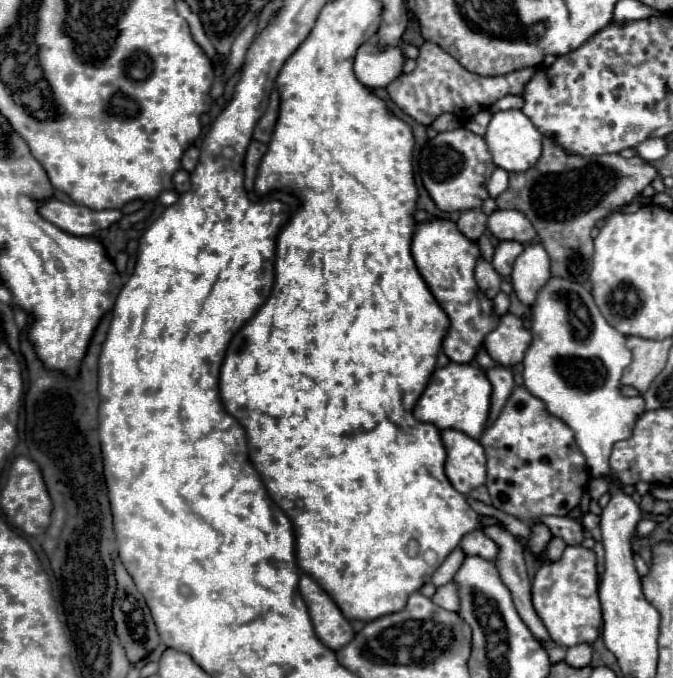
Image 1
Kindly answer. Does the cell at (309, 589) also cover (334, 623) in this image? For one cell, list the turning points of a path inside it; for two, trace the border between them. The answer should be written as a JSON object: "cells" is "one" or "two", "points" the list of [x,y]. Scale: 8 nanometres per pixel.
{"cells":"one","points":[[311,596],[326,605]]}

